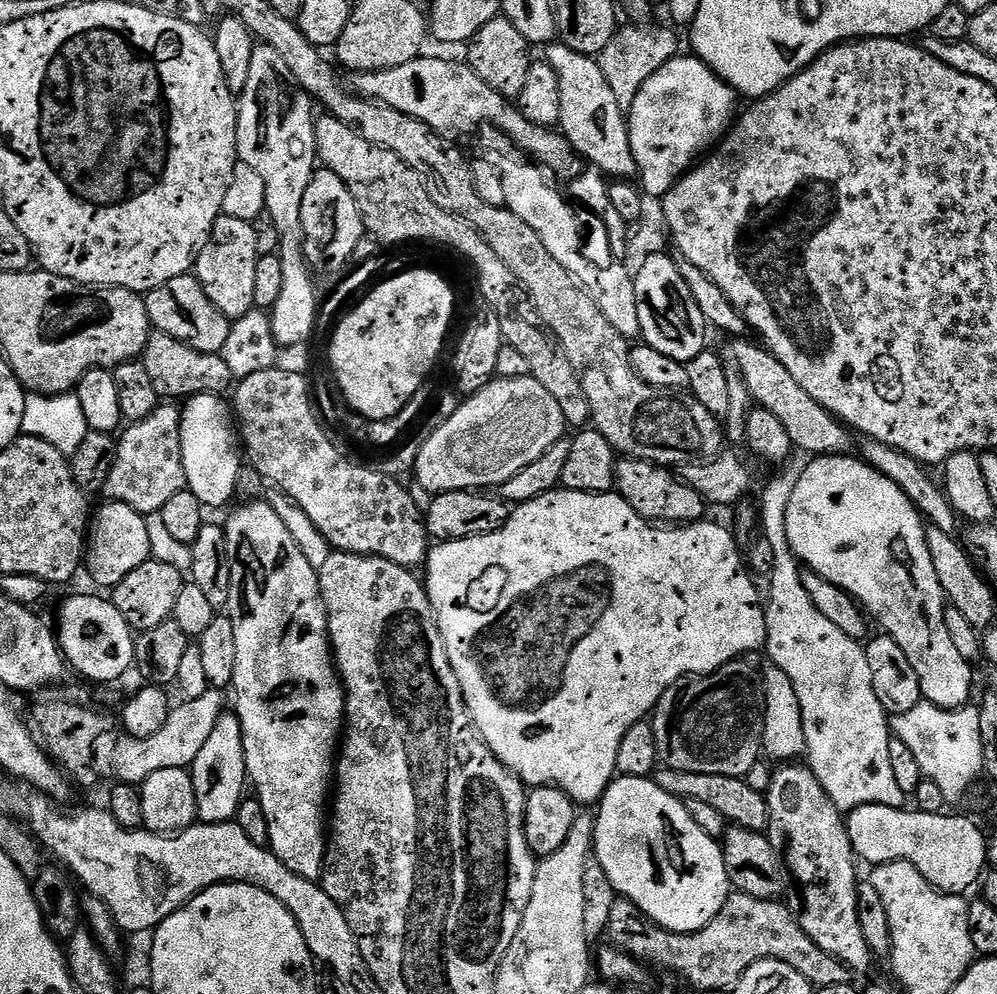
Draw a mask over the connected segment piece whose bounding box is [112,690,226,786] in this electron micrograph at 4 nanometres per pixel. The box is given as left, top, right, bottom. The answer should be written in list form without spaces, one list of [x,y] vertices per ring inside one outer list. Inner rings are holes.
[[[210,690],[202,694],[202,698],[184,700],[181,708],[173,707],[166,718],[166,726],[162,726],[158,734],[145,740],[124,738],[112,756],[112,764],[116,767],[115,779],[122,784],[139,786],[146,778],[150,778],[150,774],[158,774],[158,770],[191,769],[202,746],[206,746],[206,738],[210,738],[214,726],[218,726],[218,718],[225,715],[224,695],[223,691]]]

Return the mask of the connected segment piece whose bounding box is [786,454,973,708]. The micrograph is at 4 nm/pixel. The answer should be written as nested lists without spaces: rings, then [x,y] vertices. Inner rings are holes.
[[[852,454],[813,458],[807,469],[803,471],[802,478],[798,478],[798,486],[794,486],[794,495],[790,498],[790,506],[786,506],[786,538],[801,565],[807,571],[817,572],[822,578],[826,578],[826,582],[834,582],[834,586],[849,592],[861,609],[873,621],[876,619],[884,627],[881,629],[886,635],[894,638],[894,642],[898,642],[898,646],[902,646],[902,651],[910,661],[910,666],[914,666],[914,674],[918,674],[918,682],[922,686],[922,697],[927,703],[939,708],[963,708],[971,701],[968,699],[972,696],[973,665],[966,658],[962,658],[962,654],[958,654],[958,649],[954,647],[954,642],[946,631],[946,622],[944,621],[946,597],[938,582],[938,574],[934,574],[934,562],[930,562],[930,546],[926,546],[925,527],[924,517],[912,505],[910,498],[906,498],[906,494],[902,494],[902,490],[898,486],[894,486],[894,482],[890,482],[890,478],[886,478],[878,470],[874,470],[870,465],[865,464],[863,460]]]

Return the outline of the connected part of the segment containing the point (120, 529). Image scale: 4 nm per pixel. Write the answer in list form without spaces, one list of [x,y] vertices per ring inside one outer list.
[[[104,502],[100,509],[95,509],[88,525],[86,544],[86,568],[92,571],[92,580],[100,588],[115,588],[130,570],[138,570],[151,557],[148,521],[138,510],[125,504]]]

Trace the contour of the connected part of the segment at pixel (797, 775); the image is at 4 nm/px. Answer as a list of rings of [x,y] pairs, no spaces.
[[[800,762],[785,763],[773,771],[766,799],[766,835],[774,850],[780,853],[790,877],[790,907],[798,926],[826,954],[842,961],[845,968],[853,973],[866,971],[874,963],[874,957],[870,946],[866,946],[858,918],[858,857],[852,851],[848,826],[840,808],[822,790],[811,768]]]

